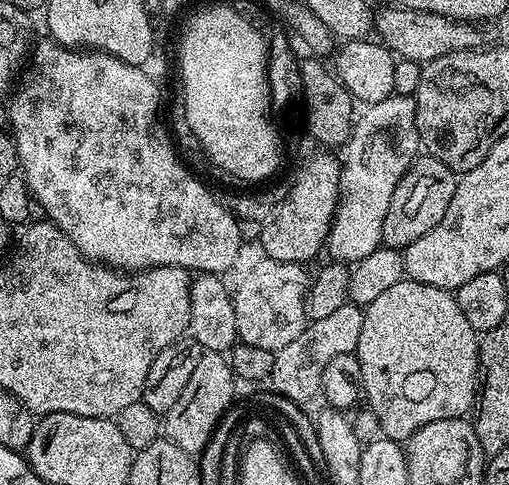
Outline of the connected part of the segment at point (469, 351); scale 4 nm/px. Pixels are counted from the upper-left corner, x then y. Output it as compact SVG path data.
M403 278L365 305L356 353L361 391L368 408L375 412L385 439L405 442L413 432L420 430L420 426L428 426L428 422L440 422L444 418L465 417L475 407L480 391L479 339L479 333L468 326L468 318L464 318L464 310L460 310L457 295L424 282Z

